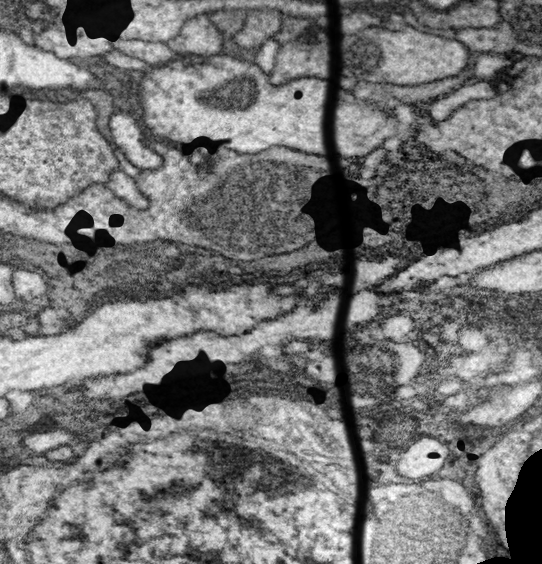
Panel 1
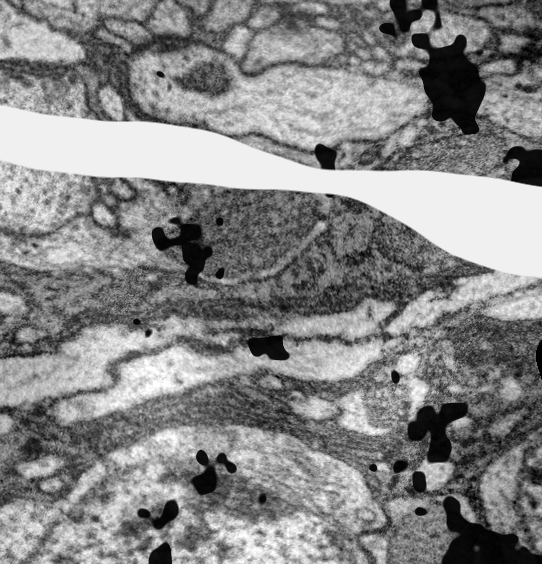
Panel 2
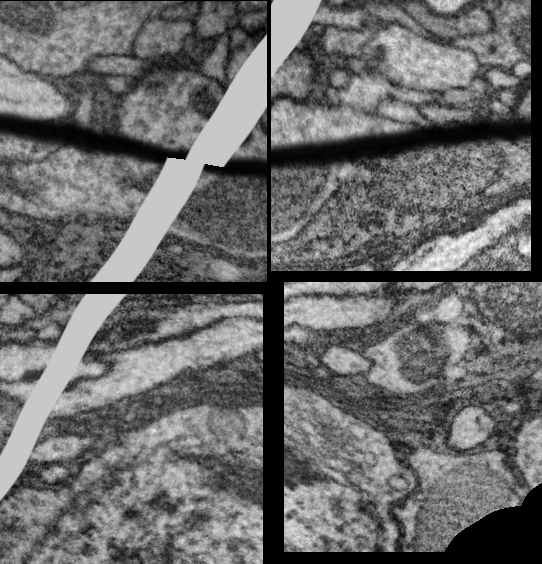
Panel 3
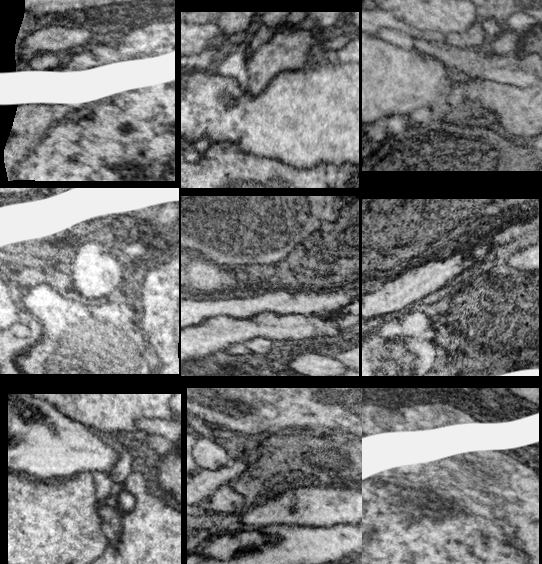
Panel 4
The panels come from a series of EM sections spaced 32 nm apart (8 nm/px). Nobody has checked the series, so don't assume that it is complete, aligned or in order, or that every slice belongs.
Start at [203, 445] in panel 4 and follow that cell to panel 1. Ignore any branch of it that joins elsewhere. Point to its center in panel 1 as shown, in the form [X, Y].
[28, 284]

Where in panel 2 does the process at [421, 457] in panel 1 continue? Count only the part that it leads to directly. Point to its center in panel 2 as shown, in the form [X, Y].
[436, 471]

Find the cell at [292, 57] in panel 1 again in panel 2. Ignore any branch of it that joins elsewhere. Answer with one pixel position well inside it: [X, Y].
[293, 41]

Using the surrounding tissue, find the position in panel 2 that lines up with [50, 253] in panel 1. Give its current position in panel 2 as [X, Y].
[32, 278]

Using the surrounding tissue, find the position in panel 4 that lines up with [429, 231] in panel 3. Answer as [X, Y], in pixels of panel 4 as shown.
[415, 258]

